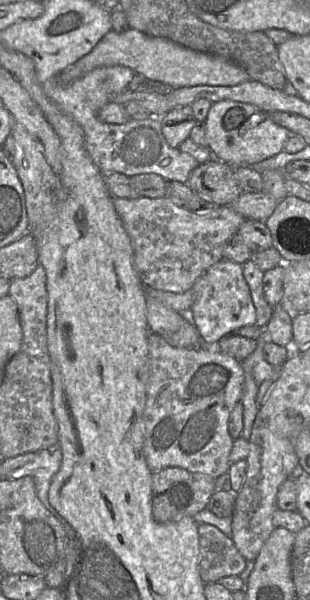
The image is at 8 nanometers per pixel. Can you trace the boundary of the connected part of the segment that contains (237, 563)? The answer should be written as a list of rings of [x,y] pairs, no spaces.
[[[198,524],[200,562],[199,573],[205,584],[216,583],[228,576],[239,576],[246,568],[246,559],[240,554],[231,537],[215,526]]]

